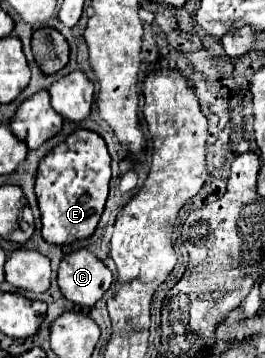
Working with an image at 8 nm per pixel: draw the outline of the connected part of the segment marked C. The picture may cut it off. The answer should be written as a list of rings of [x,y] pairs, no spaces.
[[[78,249],[60,261],[58,285],[62,295],[78,305],[94,307],[112,283],[110,269],[88,249]]]

